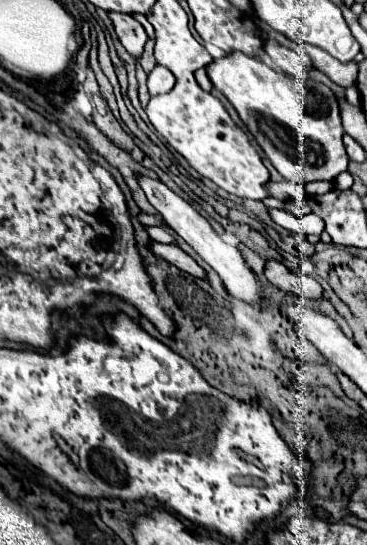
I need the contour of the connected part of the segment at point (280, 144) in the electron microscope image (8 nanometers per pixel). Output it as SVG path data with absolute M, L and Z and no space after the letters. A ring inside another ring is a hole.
M232 51L222 59L214 59L206 71L212 85L234 105L268 161L286 181L300 185L310 181L334 181L334 177L348 167L338 101L324 83L294 81L292 75L278 73L262 59L242 51Z

